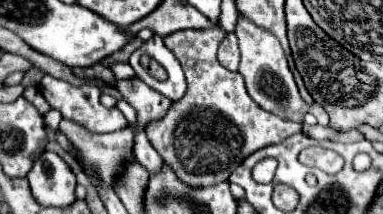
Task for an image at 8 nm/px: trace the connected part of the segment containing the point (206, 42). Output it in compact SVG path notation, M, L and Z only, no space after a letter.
M220 25L208 29L184 29L164 37L166 47L184 69L188 91L180 101L172 103L166 117L149 123L145 131L160 157L190 187L206 187L226 181L232 169L250 153L268 145L278 145L300 131L300 123L274 117L256 105L246 93L242 75L232 73L218 63L216 51L224 37L226 31Z

